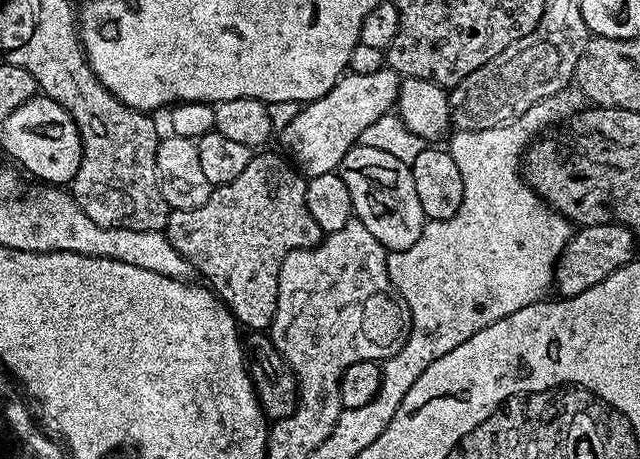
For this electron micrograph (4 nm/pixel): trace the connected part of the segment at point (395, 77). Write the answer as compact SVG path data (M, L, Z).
M387 68L375 74L343 75L328 94L305 103L283 128L281 125L278 132L281 151L305 177L337 171L346 153L359 143L364 130L393 111L401 81L398 73Z

